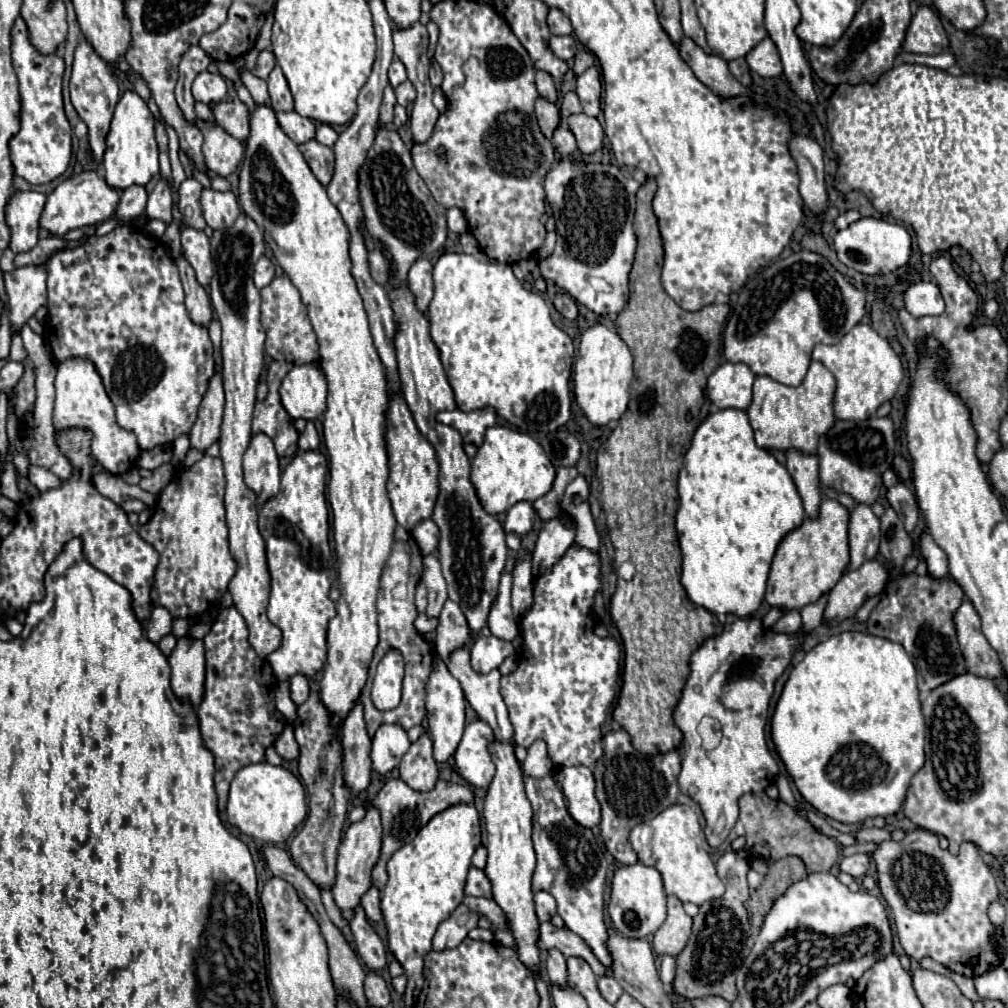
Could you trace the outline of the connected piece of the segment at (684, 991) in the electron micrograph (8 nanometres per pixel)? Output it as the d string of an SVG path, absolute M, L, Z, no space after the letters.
M727 851L717 861L717 875L725 883L727 891L721 899L709 901L699 907L699 913L693 917L693 933L687 947L677 955L677 977L673 981L673 989L679 991L685 999L703 999L703 997L723 997L725 1001L733 1001L737 997L735 991L735 975L743 965L745 957L753 947L751 925L747 921L747 911L743 903L749 897L747 885L749 859L743 853Z

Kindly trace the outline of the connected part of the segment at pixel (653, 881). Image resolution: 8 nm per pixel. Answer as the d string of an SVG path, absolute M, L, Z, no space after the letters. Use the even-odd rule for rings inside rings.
M643 863L619 867L611 881L609 915L611 915L613 927L623 937L645 939L645 937L653 935L667 919L667 895L665 895L665 887L663 887L659 871L655 867L647 867Z

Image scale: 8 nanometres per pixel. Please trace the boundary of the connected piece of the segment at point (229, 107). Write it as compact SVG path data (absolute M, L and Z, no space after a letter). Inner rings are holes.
M221 101L213 105L213 115L215 121L235 139L245 141L249 137L249 111L243 101Z

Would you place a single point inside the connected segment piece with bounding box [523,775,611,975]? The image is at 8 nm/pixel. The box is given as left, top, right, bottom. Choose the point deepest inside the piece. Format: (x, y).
(570, 865)

